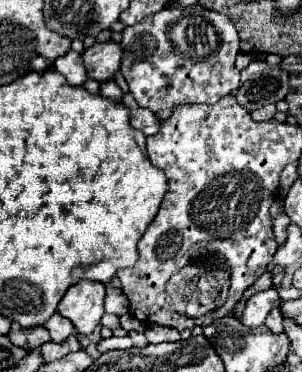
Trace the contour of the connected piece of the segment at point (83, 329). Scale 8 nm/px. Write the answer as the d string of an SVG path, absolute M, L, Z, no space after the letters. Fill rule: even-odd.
M79 281L71 285L59 303L59 313L67 317L79 333L93 333L105 309L105 285L97 281Z

